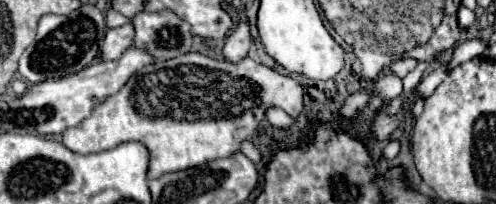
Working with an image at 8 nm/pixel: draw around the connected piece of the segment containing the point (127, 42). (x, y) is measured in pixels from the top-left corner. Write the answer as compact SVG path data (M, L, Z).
M128 22L120 28L108 30L104 42L102 42L102 60L116 60L134 44L134 24Z

